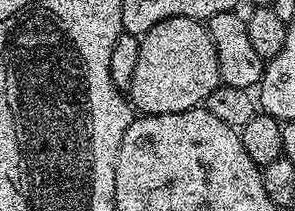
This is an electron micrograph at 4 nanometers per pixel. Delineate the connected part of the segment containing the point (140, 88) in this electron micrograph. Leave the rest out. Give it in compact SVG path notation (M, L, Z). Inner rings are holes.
M168 17L142 35L139 44L138 61L127 94L133 108L142 115L170 115L196 109L221 84L214 42L208 27L196 18Z

